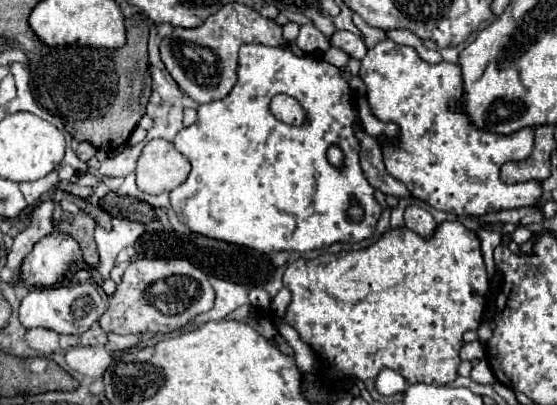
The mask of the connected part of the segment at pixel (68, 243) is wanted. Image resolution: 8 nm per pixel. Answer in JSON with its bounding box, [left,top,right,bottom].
[21,236,81,286]

